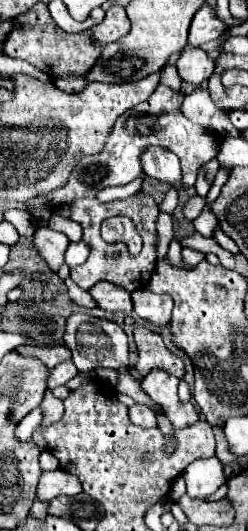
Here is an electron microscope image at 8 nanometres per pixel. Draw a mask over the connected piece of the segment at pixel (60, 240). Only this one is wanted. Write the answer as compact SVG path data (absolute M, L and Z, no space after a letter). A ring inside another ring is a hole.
M38 227L32 237L32 247L40 253L40 257L48 263L48 267L54 273L58 273L60 265L64 263L64 253L66 253L68 243L70 241L64 233L52 231L48 227Z

